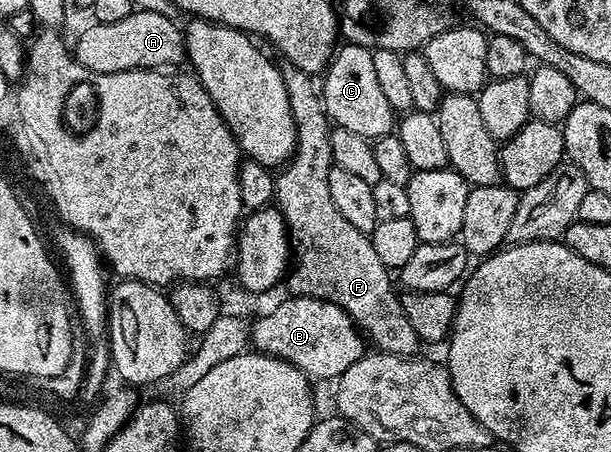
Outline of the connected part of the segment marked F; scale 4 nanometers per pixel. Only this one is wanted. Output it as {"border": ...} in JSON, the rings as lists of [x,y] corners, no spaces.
{"border":[[[292,66],[283,71],[283,80],[295,122],[295,154],[275,175],[275,203],[287,223],[294,259],[285,287],[287,283],[292,296],[307,295],[340,307],[363,332],[370,346],[372,343],[372,348],[385,354],[414,356],[421,344],[417,333],[413,333],[413,325],[409,325],[402,298],[395,296],[391,288],[392,272],[377,257],[370,234],[349,225],[337,205],[333,205],[329,193],[333,127],[323,109],[316,80]]]}

